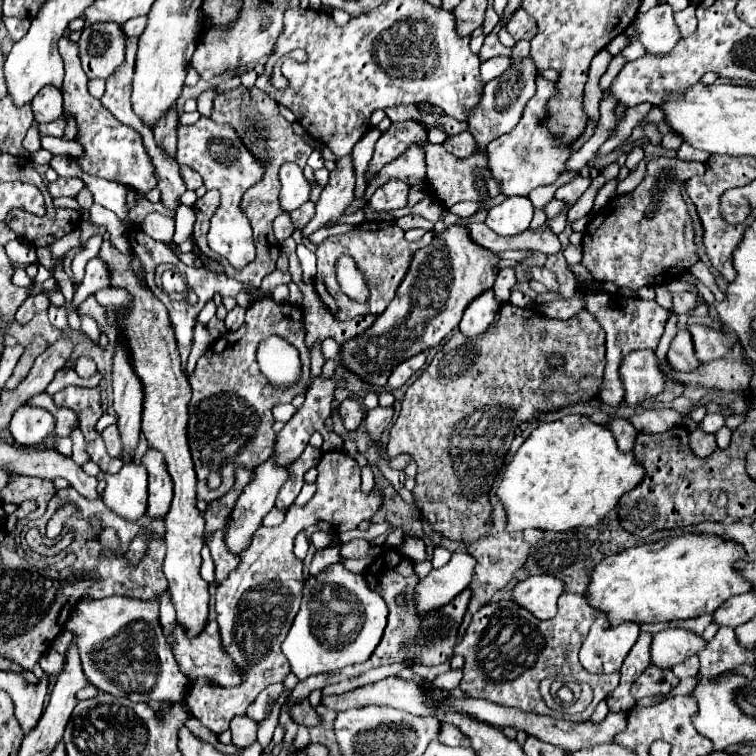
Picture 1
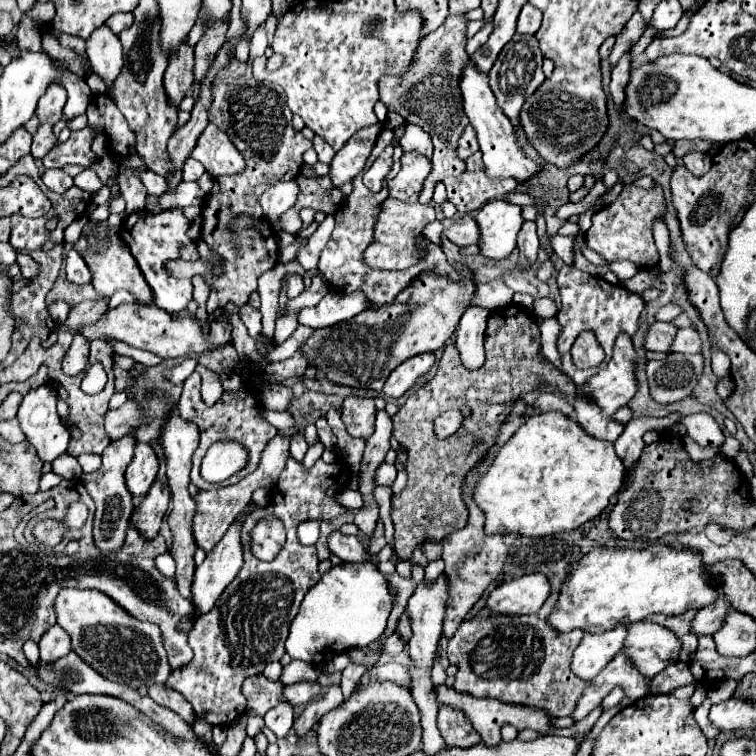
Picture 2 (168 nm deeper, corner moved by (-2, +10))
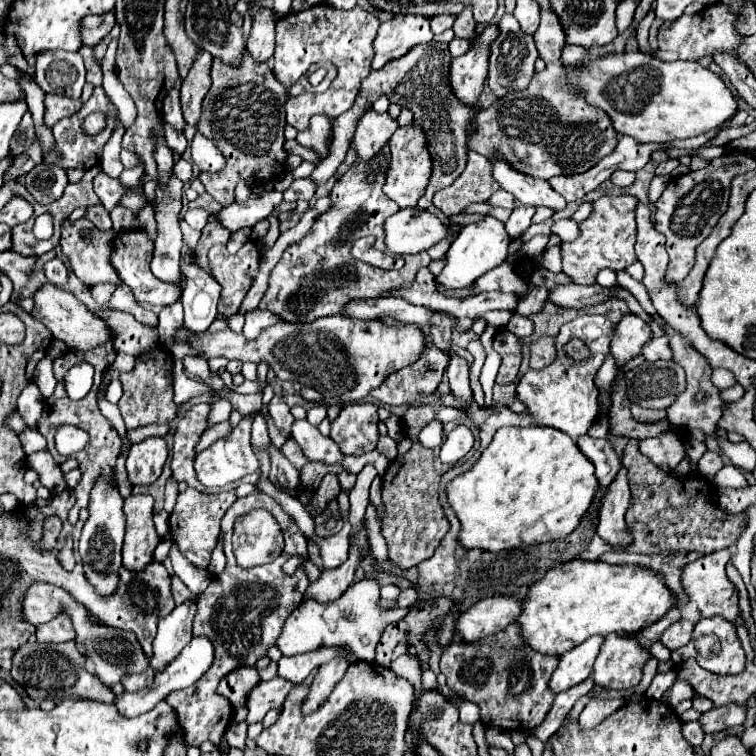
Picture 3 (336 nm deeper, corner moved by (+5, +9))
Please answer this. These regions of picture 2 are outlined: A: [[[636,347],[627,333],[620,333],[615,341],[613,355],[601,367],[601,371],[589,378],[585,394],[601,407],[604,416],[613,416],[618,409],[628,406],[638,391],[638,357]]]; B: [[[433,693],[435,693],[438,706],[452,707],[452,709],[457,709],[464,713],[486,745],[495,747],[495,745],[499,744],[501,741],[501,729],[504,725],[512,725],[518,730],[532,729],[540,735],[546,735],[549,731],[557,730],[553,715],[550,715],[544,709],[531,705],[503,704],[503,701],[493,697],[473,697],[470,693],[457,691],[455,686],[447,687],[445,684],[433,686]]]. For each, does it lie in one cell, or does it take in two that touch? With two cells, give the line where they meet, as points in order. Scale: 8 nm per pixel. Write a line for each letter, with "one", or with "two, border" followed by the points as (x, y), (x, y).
A: one
B: one

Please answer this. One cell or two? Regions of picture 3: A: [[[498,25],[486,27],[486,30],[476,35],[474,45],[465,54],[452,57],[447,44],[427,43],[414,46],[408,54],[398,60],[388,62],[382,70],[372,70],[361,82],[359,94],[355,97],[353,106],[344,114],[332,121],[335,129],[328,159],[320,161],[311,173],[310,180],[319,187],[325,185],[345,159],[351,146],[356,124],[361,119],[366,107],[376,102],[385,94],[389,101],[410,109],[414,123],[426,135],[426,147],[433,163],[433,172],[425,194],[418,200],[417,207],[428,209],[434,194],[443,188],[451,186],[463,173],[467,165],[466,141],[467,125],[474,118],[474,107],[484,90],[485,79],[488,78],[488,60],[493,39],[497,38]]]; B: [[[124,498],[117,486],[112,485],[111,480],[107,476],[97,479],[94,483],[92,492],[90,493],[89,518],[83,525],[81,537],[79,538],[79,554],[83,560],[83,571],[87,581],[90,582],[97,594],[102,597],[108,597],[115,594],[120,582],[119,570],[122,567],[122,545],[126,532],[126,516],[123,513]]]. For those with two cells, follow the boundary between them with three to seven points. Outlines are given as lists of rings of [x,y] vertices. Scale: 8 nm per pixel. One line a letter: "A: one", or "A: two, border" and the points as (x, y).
A: two, border (452, 57), (448, 65), (448, 84), (455, 97), (462, 104), (473, 107)
B: one

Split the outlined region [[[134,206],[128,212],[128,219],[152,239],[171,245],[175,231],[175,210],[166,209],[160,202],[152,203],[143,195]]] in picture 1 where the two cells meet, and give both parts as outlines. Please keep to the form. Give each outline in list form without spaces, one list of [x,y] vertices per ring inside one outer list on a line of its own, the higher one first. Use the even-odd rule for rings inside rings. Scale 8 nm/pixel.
[[[143,195],[138,199],[138,203],[134,206],[135,207],[128,212],[128,219],[134,222],[136,226],[139,226],[139,224],[146,218],[146,215],[152,212],[161,213],[162,215],[169,216],[172,219],[176,217],[175,210],[166,209],[160,202],[152,203]]]
[[[152,212],[146,215],[146,218],[139,224],[139,228],[152,239],[171,245],[175,231],[174,221],[169,216]]]

